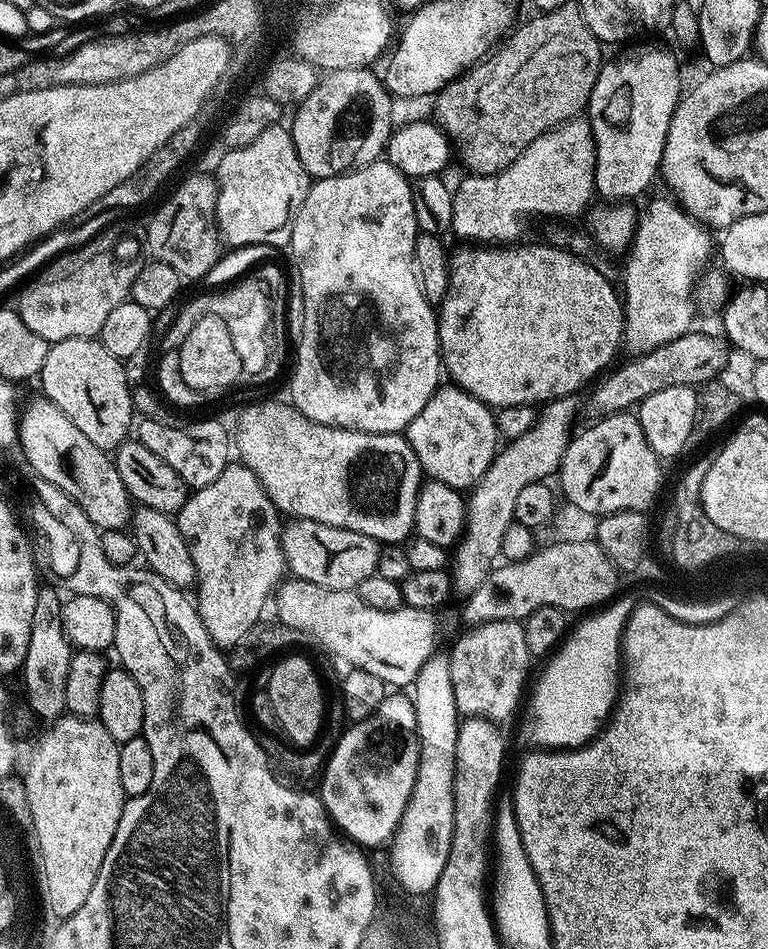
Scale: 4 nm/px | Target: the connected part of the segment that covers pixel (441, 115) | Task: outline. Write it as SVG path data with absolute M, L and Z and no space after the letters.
M566 2L561 8L541 11L531 17L527 27L508 36L491 55L435 93L435 123L444 131L455 155L456 152L460 155L469 173L499 176L506 166L520 157L530 142L534 142L534 138L565 124L567 120L577 119L587 109L594 82L598 82L600 73L600 48L602 41L593 34L590 26L586 26L579 3Z

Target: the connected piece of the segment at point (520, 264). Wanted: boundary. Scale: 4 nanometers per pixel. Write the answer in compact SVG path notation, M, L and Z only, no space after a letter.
M548 242L543 244L524 244L521 248L476 248L473 252L455 253L448 274L446 298L438 305L440 326L440 355L443 367L453 376L455 383L469 392L475 400L499 410L515 404L539 405L541 402L559 400L561 396L572 396L587 380L595 381L604 371L603 368L622 348L624 338L624 305L614 284L585 264L577 256L563 248L553 248Z

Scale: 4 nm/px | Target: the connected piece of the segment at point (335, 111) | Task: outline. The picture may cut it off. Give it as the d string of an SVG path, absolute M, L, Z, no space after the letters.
M367 67L329 71L317 83L316 89L298 104L295 109L296 117L290 123L292 141L309 177L343 176L344 173L363 168L366 164L377 163L387 149L388 138L394 131L392 103L393 97L384 87L381 77L377 73L375 76Z

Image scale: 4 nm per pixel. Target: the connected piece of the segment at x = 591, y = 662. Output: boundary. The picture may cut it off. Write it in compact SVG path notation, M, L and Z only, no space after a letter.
M622 596L613 599L607 606L601 607L599 611L592 614L597 616L582 621L577 628L575 625L567 633L563 643L551 653L552 661L545 666L544 673L541 674L540 681L532 692L532 717L528 720L528 736L540 743L537 745L548 750L575 750L593 739L609 719L618 699L618 681L622 676L624 626L634 607L634 600Z

